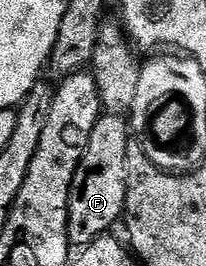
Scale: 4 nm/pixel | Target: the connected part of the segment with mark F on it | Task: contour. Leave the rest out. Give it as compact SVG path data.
M113 112L103 113L96 128L92 128L92 136L88 140L88 148L80 160L80 168L76 168L76 176L72 176L72 188L68 196L68 236L71 247L83 248L102 234L109 234L113 226L123 221L126 212L126 157L128 156L128 140L132 131L123 115Z

